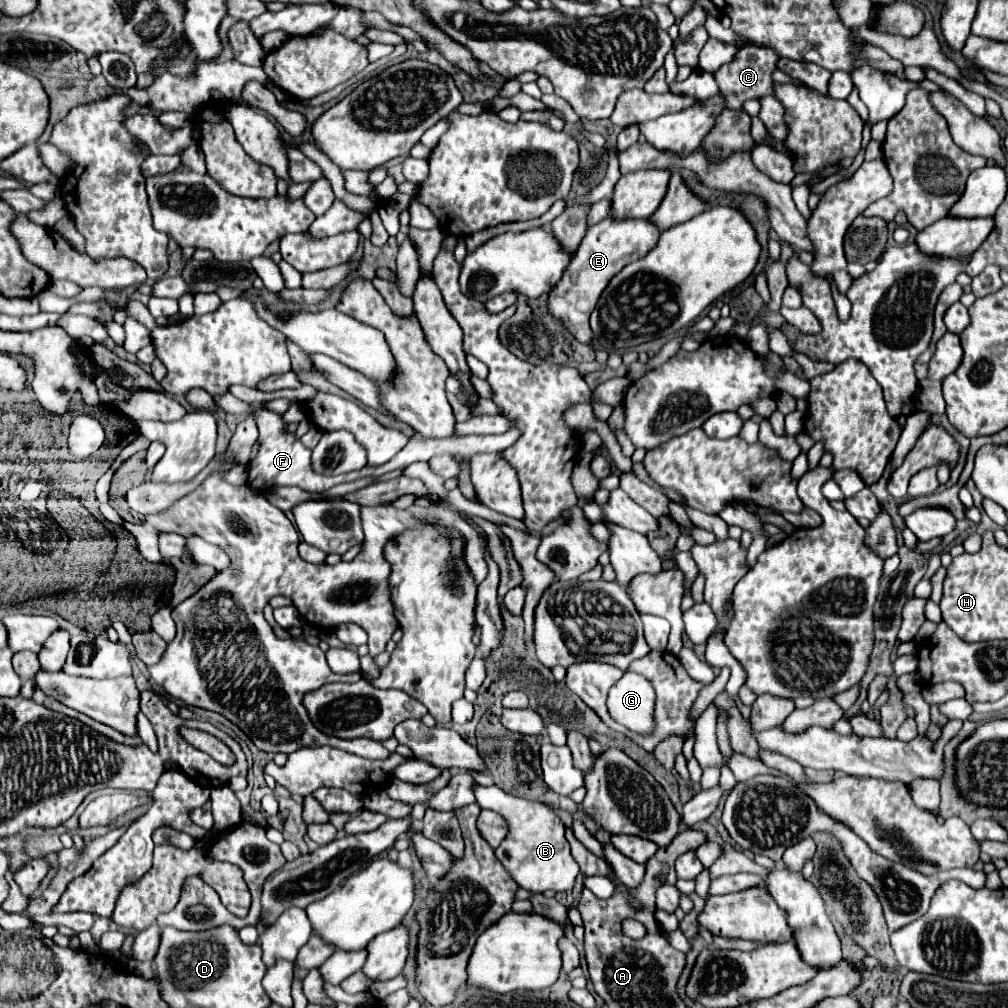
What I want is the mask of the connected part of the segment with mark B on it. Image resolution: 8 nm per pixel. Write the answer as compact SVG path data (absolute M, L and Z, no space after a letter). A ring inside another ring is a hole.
M477 785L475 797L481 809L491 809L507 821L509 827L507 839L495 849L495 855L501 861L501 865L509 871L509 875L517 881L519 887L533 893L541 893L547 889L569 891L575 885L579 865L571 855L569 841L565 839L565 825L549 805L513 797L495 785L491 787Z

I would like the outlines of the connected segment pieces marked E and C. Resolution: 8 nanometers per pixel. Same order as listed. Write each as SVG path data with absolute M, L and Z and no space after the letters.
M607 217L601 223L593 225L587 231L585 239L581 241L579 249L575 251L569 269L565 269L565 275L553 285L553 291L549 293L549 313L555 319L561 319L561 323L565 323L565 329L577 341L589 343L593 339L589 327L589 315L597 305L597 299L601 297L603 289L625 265L645 257L655 247L657 239L659 239L659 231L649 219L615 221Z
M743 47L735 55L733 63L725 63L725 67L719 67L719 71L715 73L715 81L719 85L721 97L725 99L727 107L729 109L741 109L747 99L759 99L763 95L773 95L771 71L775 69L777 59L779 59L779 55L773 49Z

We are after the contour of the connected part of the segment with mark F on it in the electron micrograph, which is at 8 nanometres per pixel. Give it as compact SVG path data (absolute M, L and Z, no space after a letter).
M223 393L223 395L215 395L215 405L221 407L225 413L233 413L233 415L253 415L257 419L257 427L259 427L259 455L255 457L253 465L249 467L249 485L259 489L259 491L267 491L275 485L297 485L305 491L311 493L319 493L319 491L327 491L337 483L345 483L345 481L355 481L357 479L357 471L355 473L347 473L347 475L319 475L313 473L311 469L311 453L309 449L293 437L293 433L285 433L285 423L281 419L281 415L271 413L267 409L255 409L245 401L239 401L237 397L233 397L231 393Z

